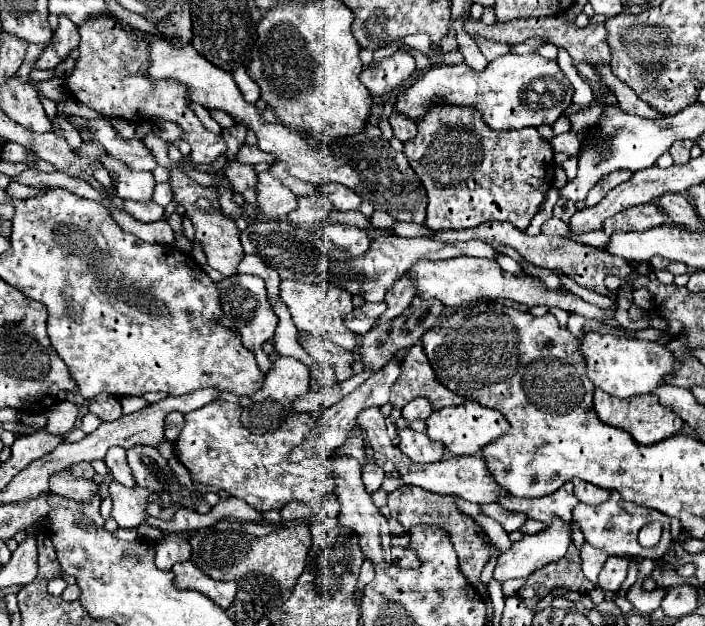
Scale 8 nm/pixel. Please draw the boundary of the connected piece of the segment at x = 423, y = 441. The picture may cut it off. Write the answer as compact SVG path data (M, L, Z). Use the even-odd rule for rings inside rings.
M412 429L400 431L400 451L414 459L414 463L438 463L444 457L444 447L432 441L426 433L416 433Z

